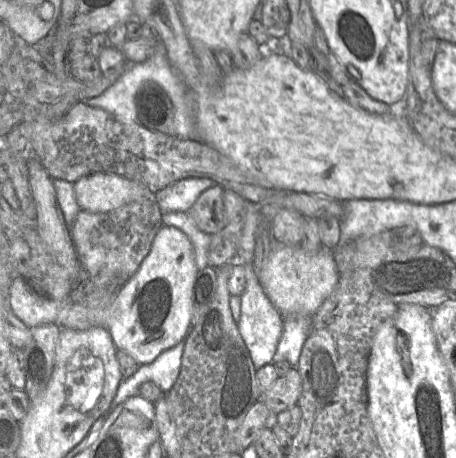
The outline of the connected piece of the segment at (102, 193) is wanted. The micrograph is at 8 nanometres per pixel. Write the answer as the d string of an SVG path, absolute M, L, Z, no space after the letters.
M97 172L78 179L74 182L74 192L82 210L96 213L115 210L131 202L152 198L153 195L139 182L107 172Z

